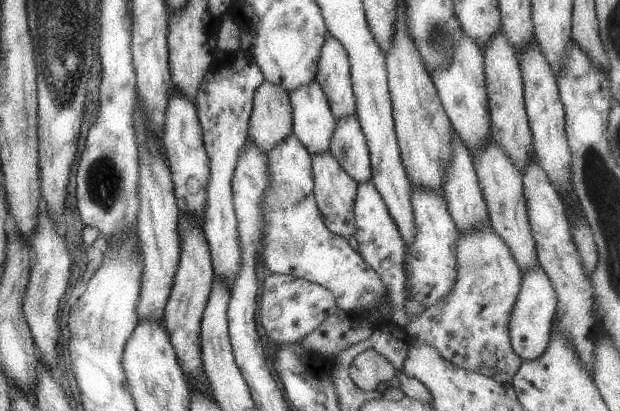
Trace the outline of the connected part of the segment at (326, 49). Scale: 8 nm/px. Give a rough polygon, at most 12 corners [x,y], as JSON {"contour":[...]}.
{"contour":[[328,34],[315,80],[335,119],[355,113],[347,54]]}

